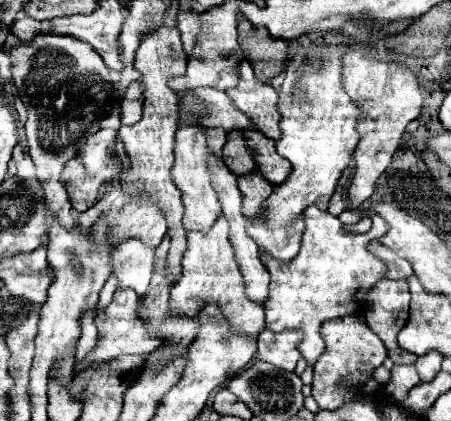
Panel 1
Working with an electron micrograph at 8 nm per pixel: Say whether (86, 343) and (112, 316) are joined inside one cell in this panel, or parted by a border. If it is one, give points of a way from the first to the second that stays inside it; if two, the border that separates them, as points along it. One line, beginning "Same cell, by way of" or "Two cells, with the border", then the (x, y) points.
Two cells, with the border (77, 365), (98, 344), (98, 329), (94, 322), (97, 311)

